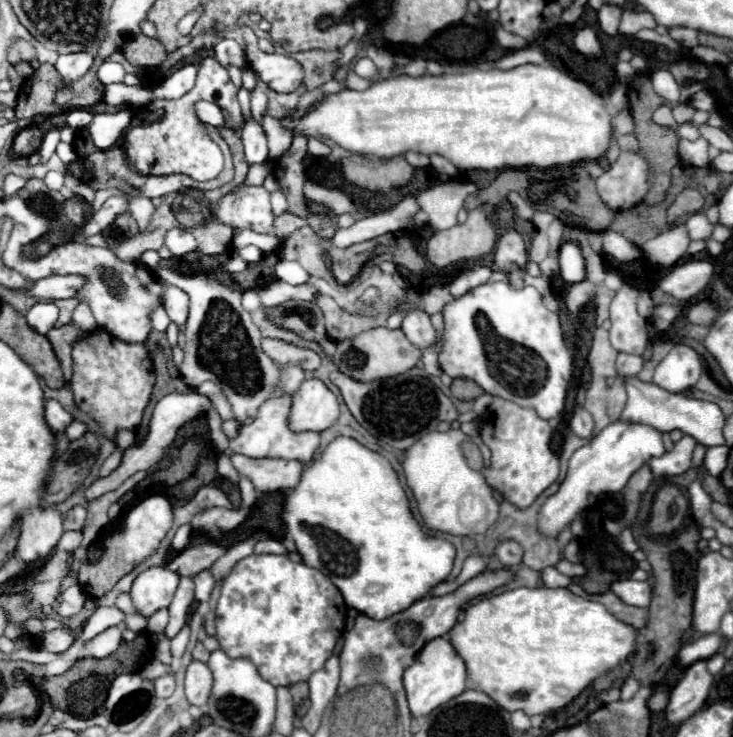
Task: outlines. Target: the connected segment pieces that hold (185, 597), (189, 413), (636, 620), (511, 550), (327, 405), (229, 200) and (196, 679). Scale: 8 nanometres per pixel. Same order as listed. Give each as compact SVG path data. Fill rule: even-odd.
M181 577L181 583L177 587L177 593L175 593L175 597L173 597L171 605L169 605L171 619L169 619L167 629L181 629L185 625L189 607L191 607L191 603L195 599L193 589L195 589L193 587L193 579L191 577Z
M171 393L171 395L163 397L163 399L157 403L155 411L153 411L153 419L151 419L149 435L147 435L147 439L143 441L143 445L135 445L135 447L125 449L123 459L121 459L121 465L119 465L119 467L117 467L109 477L97 479L97 481L95 481L95 483L85 491L85 499L87 499L87 501L93 501L93 499L97 499L97 497L101 497L101 495L105 495L105 493L117 489L117 487L119 487L127 477L131 477L133 473L137 473L137 471L145 471L145 469L153 467L157 461L161 461L161 459L167 455L167 449L169 449L169 445L173 443L173 439L175 439L179 427L181 427L183 423L191 421L195 415L207 411L209 407L211 407L209 397L199 395L199 393L189 393L189 395Z
M583 591L581 597L587 597L587 599L593 599L593 601L599 601L603 603L617 619L633 625L635 629L643 629L647 625L647 617L649 617L649 609L641 609L641 607L631 607L631 605L625 605L613 591L607 591L603 595L587 595Z
M503 541L495 547L495 559L503 565L503 567L513 567L519 565L523 557L523 549L519 547L519 543L515 541Z
M319 379L303 381L291 401L289 429L293 433L321 433L339 419L337 397Z
M239 185L233 193L219 201L217 219L241 229L251 229L257 233L271 233L273 211L269 203L269 193L263 187Z
M193 661L187 667L187 675L185 675L185 695L189 703L197 707L205 705L211 695L211 687L213 687L213 675L209 667L201 661Z

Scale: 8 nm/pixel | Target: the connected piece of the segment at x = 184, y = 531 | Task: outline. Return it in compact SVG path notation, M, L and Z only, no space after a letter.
M189 523L183 525L183 527L175 533L171 547L173 547L175 551L183 551L183 549L187 549L187 545L189 545L189 541L191 541L191 533L193 533L193 527L191 527Z

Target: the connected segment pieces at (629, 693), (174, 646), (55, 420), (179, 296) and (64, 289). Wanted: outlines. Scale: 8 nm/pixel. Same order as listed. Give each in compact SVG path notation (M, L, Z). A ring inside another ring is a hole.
M627 677L625 683L623 683L623 687L621 687L621 699L629 701L639 689L641 689L641 683L635 677Z
M185 625L185 627L171 639L171 653L173 653L173 657L183 657L185 649L187 649L187 643L189 643L189 627Z
M47 399L45 401L45 421L55 433L61 433L73 423L73 415L59 401Z
M163 283L163 287L167 287L167 303L165 303L165 311L169 315L169 319L179 327L179 331L185 329L187 323L187 293L179 291L177 287L171 287L167 283Z
M53 275L47 279L39 279L35 281L35 285L31 289L25 289L29 295L39 297L43 301L53 301L53 299L67 299L67 297L75 297L87 279L83 279L83 275Z

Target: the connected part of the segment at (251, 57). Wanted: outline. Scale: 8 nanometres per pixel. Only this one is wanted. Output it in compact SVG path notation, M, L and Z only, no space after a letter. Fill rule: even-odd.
M241 27L245 37L245 51L249 67L259 75L259 79L277 93L291 93L303 83L303 67L281 53L265 53L257 45L257 37L249 27Z

